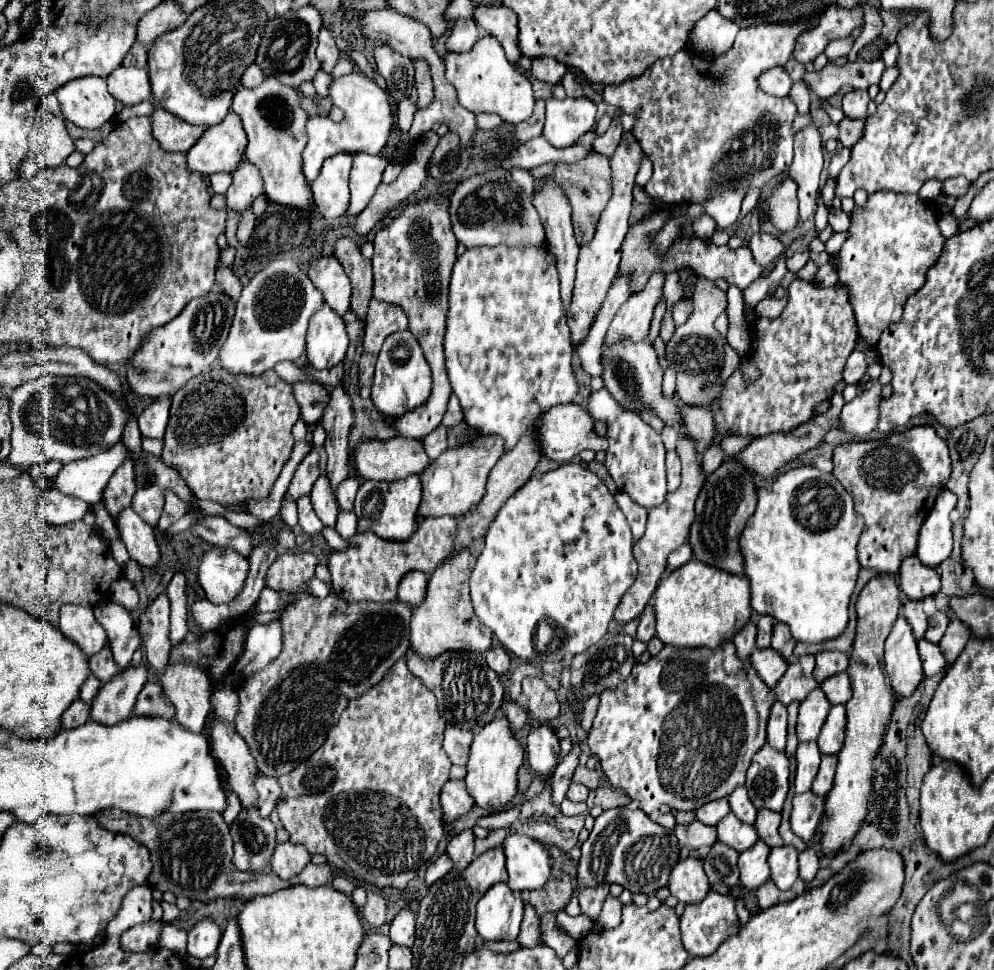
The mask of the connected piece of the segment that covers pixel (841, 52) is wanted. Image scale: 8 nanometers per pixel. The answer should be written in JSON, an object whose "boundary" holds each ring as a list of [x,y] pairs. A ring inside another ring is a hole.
{"boundary":[[[835,38],[835,40],[831,40],[831,42],[827,44],[827,48],[825,48],[823,54],[833,62],[833,60],[837,60],[837,58],[847,56],[849,50],[851,50],[851,46],[853,46],[853,40],[851,40],[851,38],[845,38],[845,40]]]}

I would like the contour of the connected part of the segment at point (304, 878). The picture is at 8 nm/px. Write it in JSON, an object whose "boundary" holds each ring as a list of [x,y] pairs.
{"boundary":[[[307,864],[303,868],[303,872],[297,876],[297,882],[299,884],[305,884],[305,886],[325,886],[329,884],[333,878],[331,874],[331,868],[327,864]]]}

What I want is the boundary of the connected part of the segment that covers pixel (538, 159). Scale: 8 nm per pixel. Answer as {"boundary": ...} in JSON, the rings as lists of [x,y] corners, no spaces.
{"boundary":[[[533,138],[525,144],[521,144],[511,156],[509,160],[503,164],[507,170],[511,170],[511,166],[517,166],[517,168],[527,168],[527,170],[533,170],[533,168],[539,168],[543,164],[555,164],[555,166],[561,166],[561,164],[573,164],[573,162],[579,162],[583,158],[587,158],[589,154],[593,154],[595,150],[593,148],[587,148],[587,146],[571,146],[569,150],[557,150],[553,146],[549,146],[549,142],[545,142],[545,138]]]}

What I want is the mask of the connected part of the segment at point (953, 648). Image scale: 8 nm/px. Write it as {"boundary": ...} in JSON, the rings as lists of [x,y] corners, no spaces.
{"boundary":[[[949,620],[949,626],[943,634],[943,638],[939,640],[939,648],[947,660],[947,664],[953,664],[955,658],[961,654],[961,650],[965,648],[967,640],[969,640],[969,628],[961,622],[953,622]]]}

